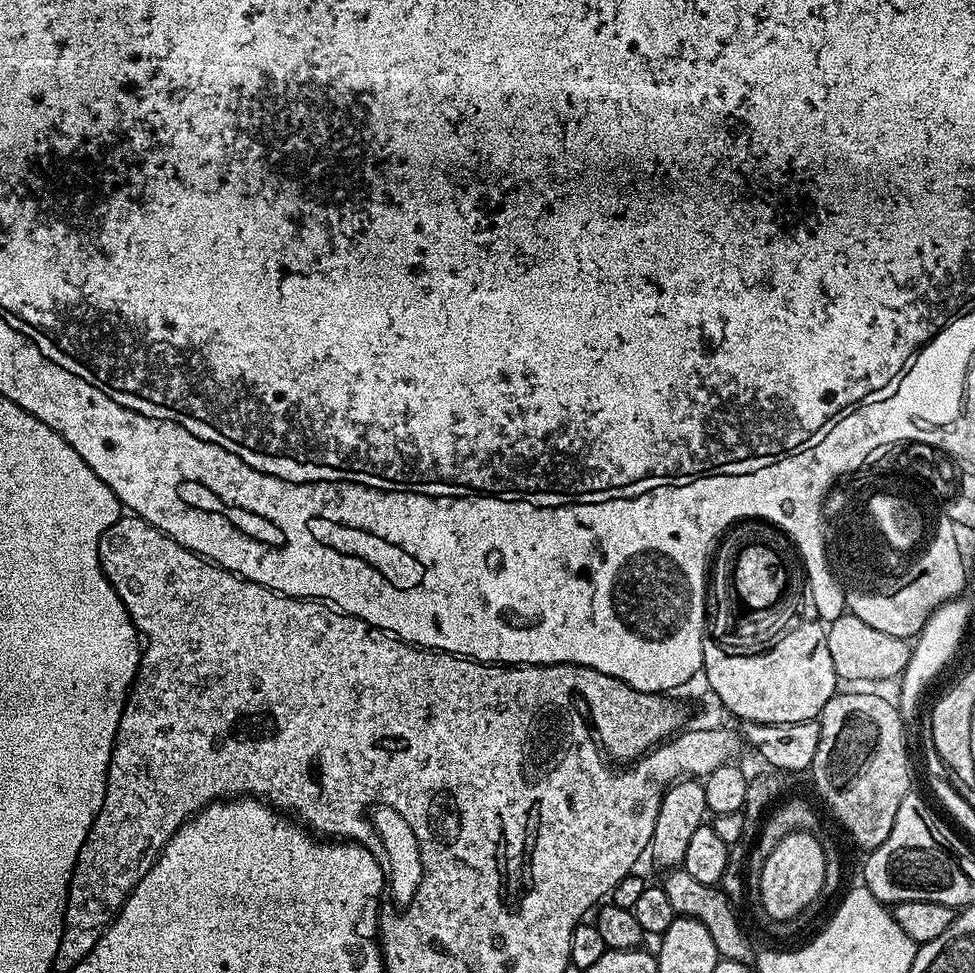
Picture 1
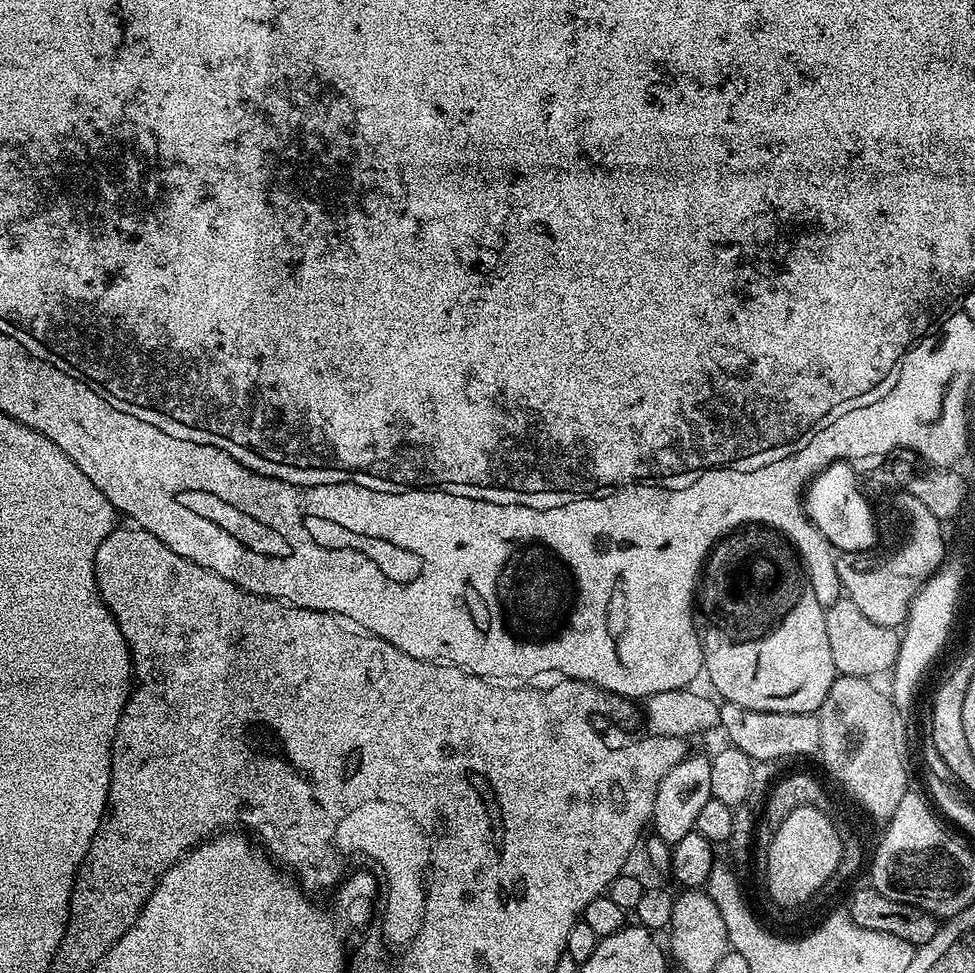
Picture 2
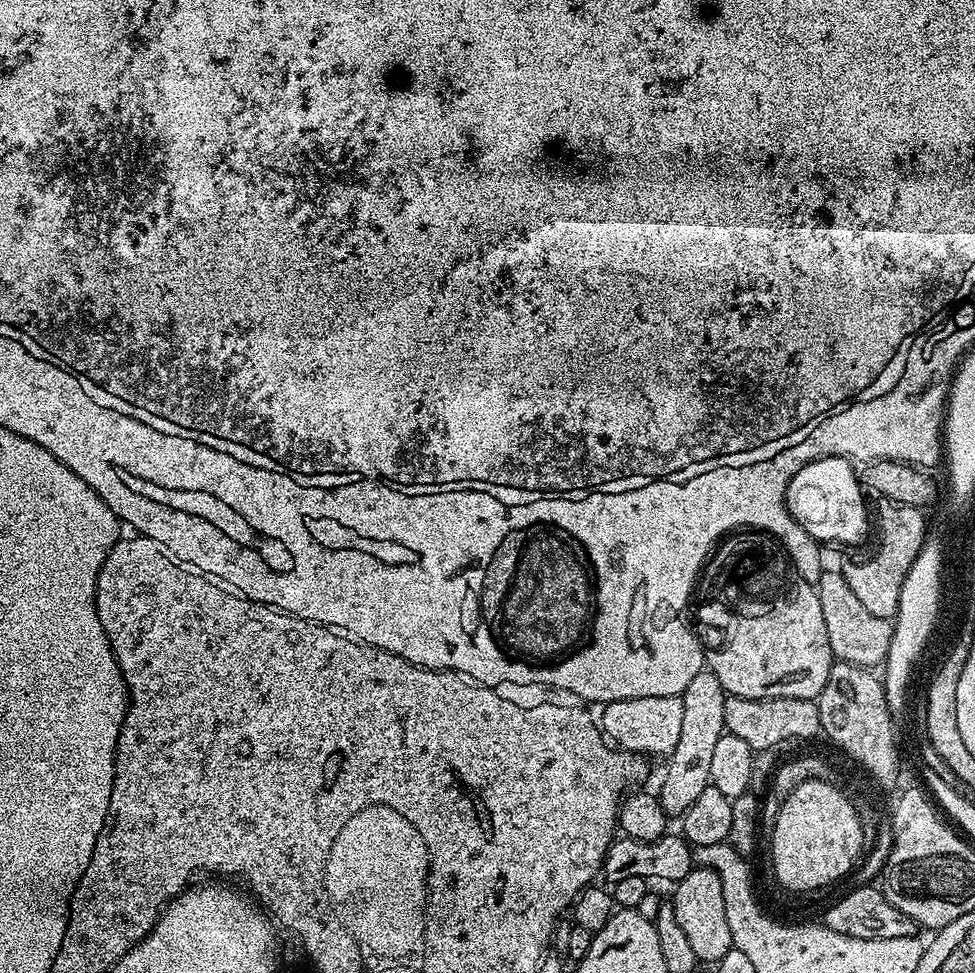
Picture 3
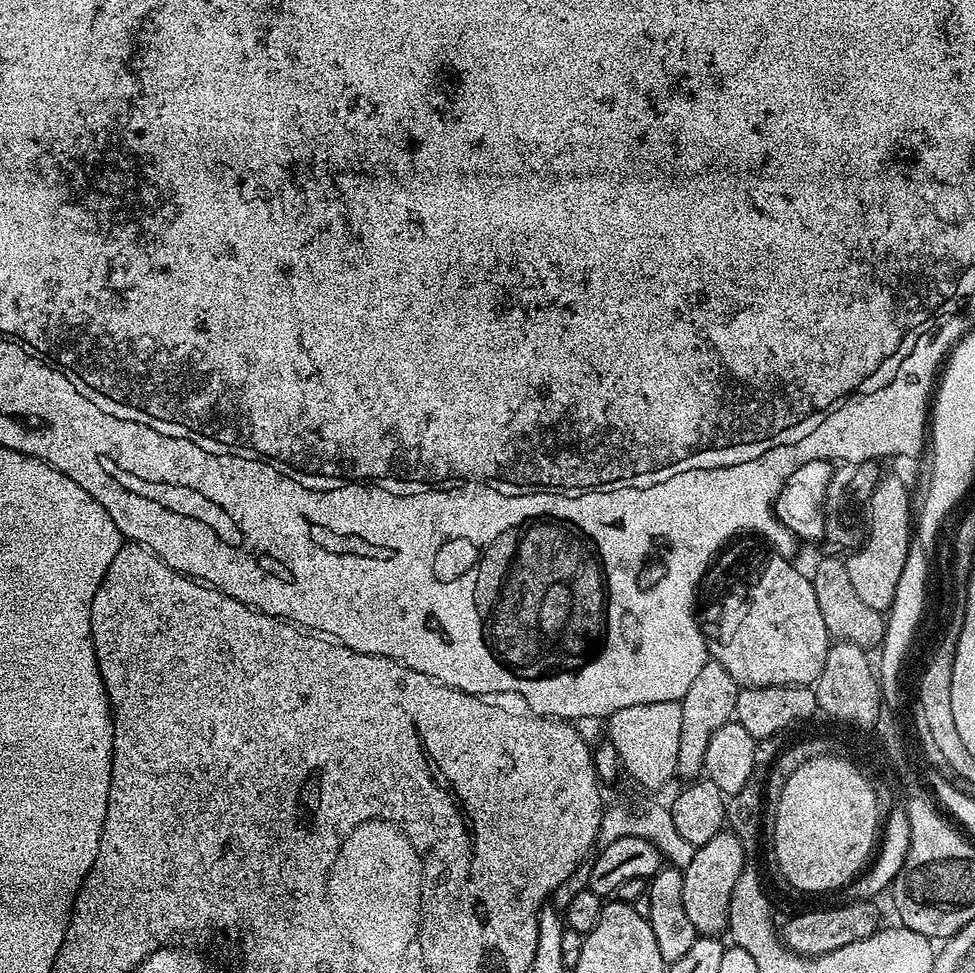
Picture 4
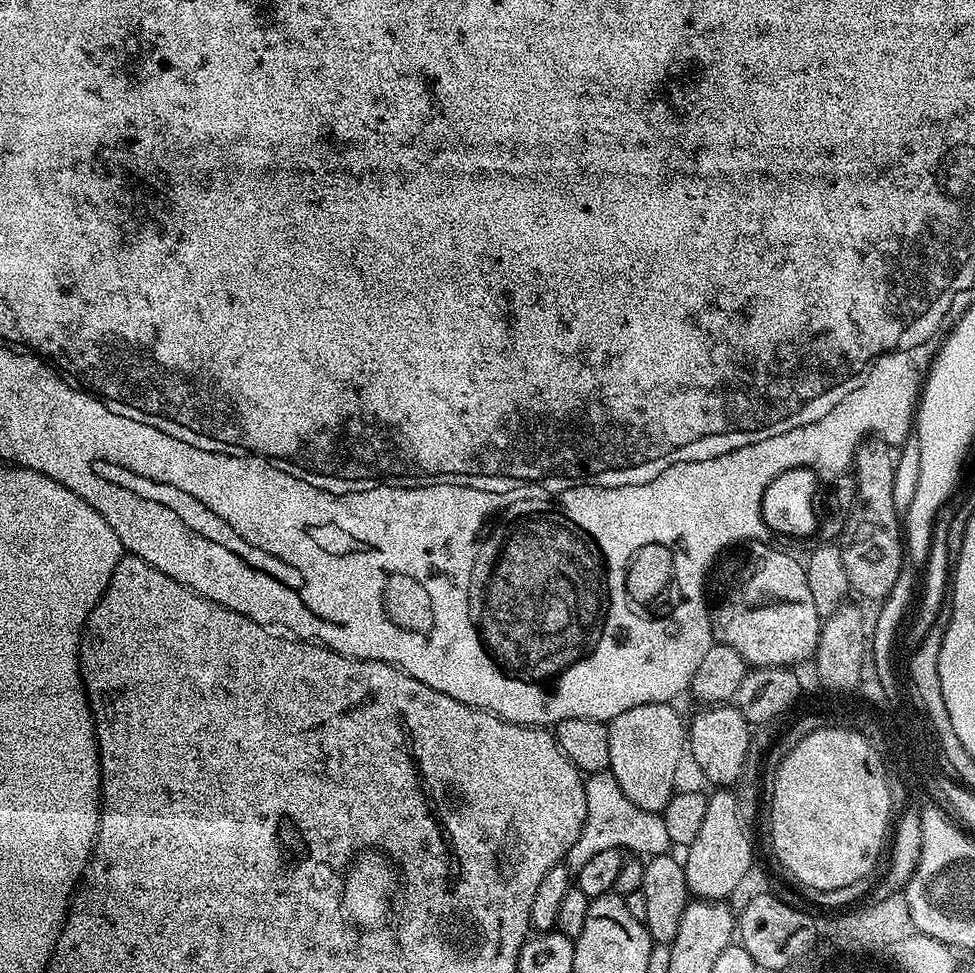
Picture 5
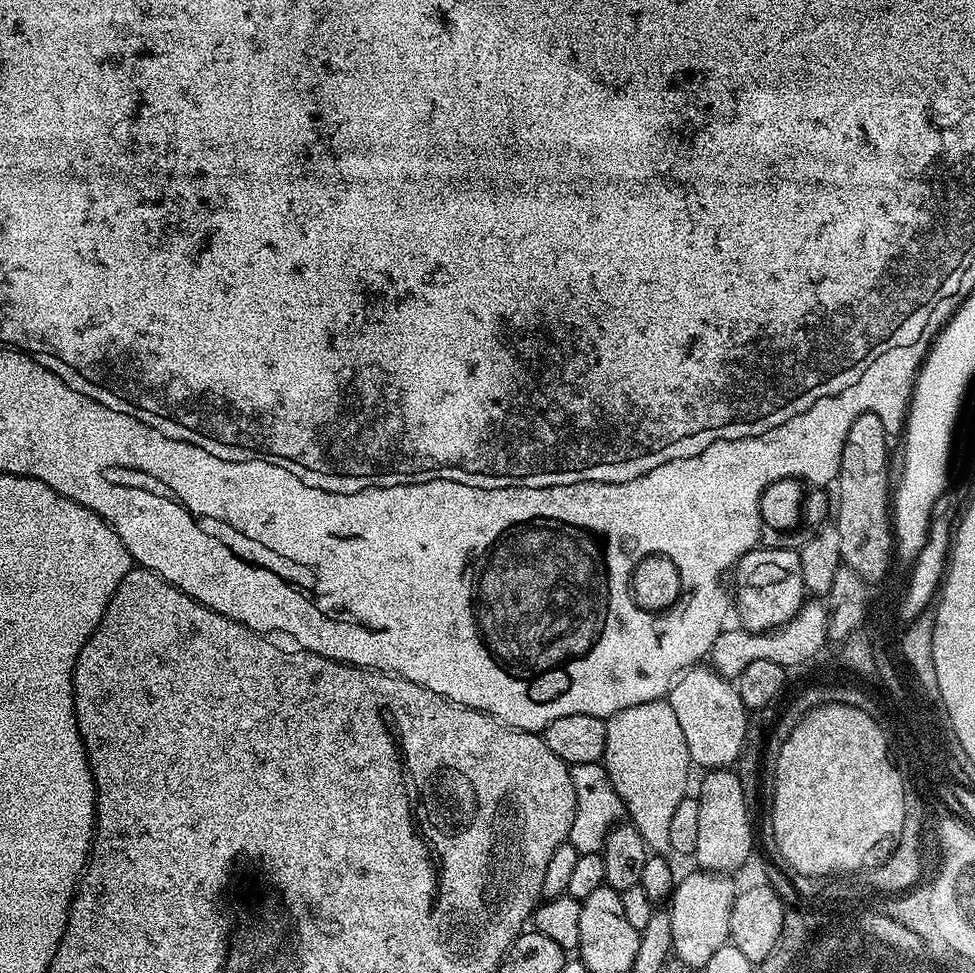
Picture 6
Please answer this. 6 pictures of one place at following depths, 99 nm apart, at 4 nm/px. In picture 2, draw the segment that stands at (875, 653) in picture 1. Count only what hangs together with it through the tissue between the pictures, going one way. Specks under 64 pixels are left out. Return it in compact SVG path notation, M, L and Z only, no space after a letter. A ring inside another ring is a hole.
M841 598L827 605L826 634L830 638L830 655L834 657L834 666L842 676L862 676L877 678L891 673L898 658L901 633L895 628L878 626L878 622L870 622L858 606L850 598Z

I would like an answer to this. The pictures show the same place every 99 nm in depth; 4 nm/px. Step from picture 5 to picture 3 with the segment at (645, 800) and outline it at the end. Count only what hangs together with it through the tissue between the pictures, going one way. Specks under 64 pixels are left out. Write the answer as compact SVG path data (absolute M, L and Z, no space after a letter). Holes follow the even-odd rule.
M682 695L654 698L626 698L603 705L598 724L605 737L625 752L639 752L645 758L667 758L682 730Z

